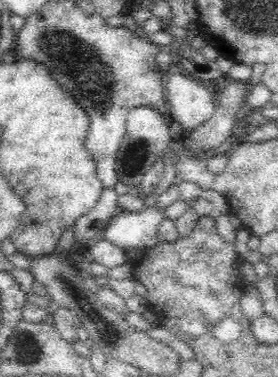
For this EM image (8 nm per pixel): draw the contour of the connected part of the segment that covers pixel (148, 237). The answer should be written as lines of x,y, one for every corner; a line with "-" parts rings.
152,206
137,212
121,212
108,222
99,237
110,241
114,247
126,251
140,250
144,255
163,241
158,228
168,220
165,208

